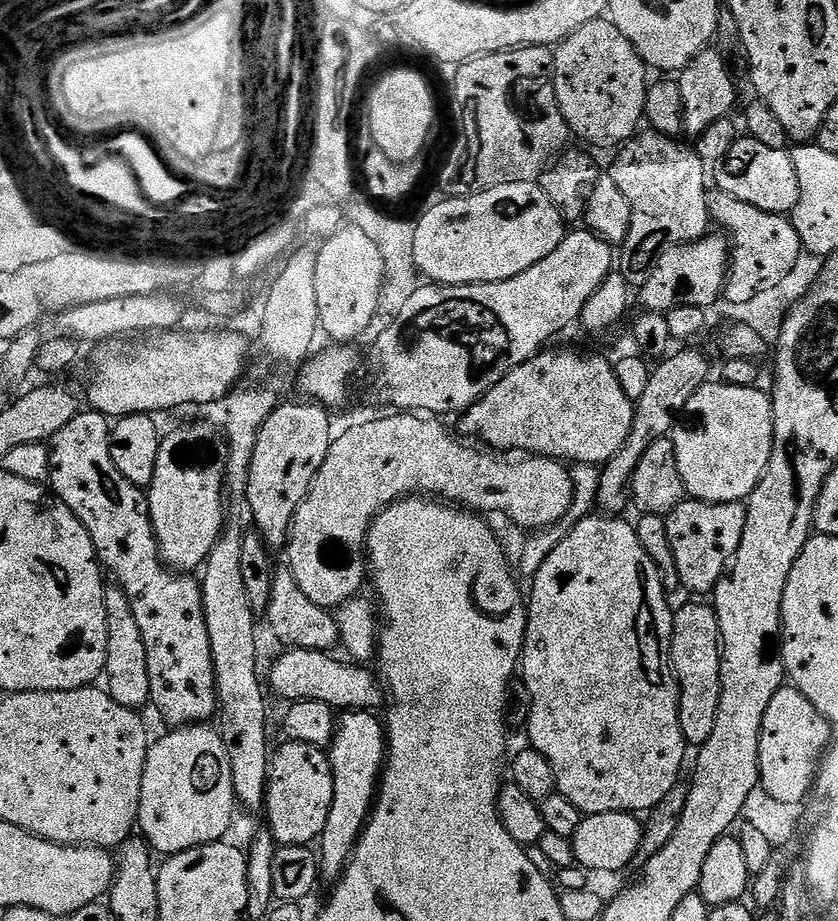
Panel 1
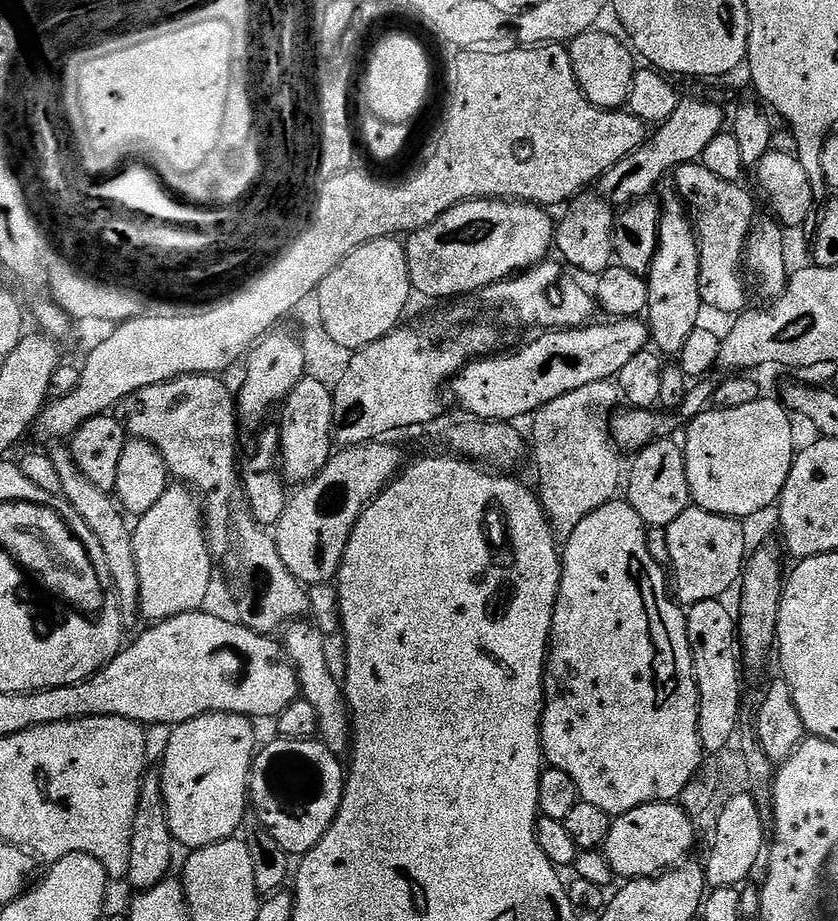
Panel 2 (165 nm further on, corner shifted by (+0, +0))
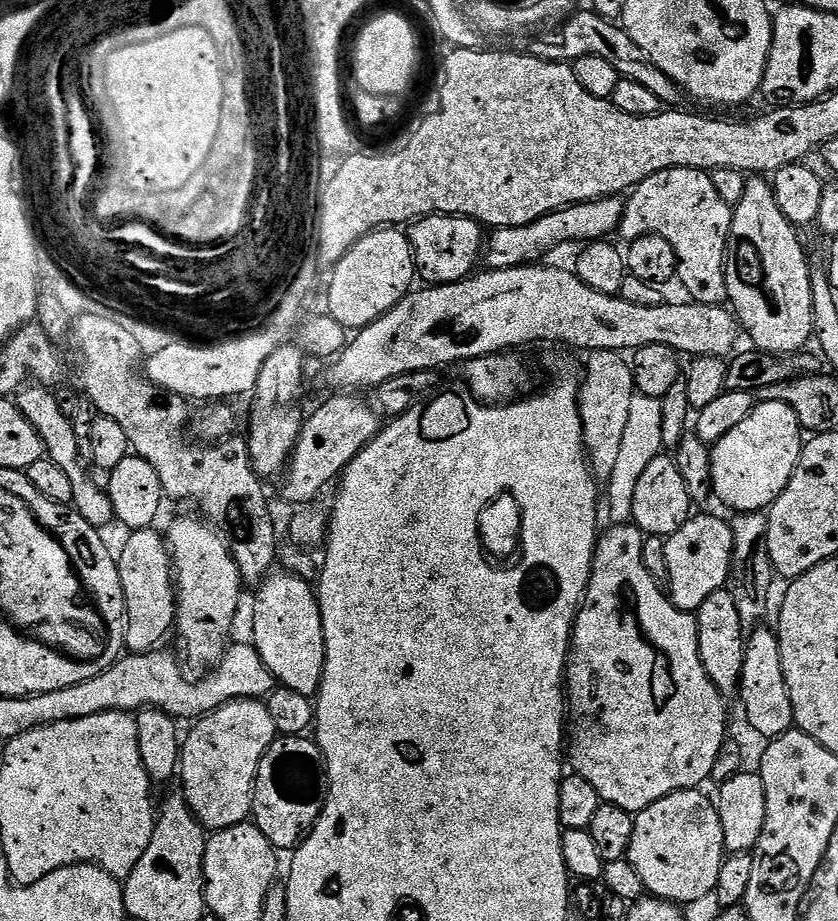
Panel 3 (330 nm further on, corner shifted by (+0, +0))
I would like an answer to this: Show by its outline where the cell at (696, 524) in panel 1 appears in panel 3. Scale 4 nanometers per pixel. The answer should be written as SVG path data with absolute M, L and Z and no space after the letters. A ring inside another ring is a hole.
M693 514L672 536L664 541L666 554L666 592L672 604L683 612L696 613L710 598L727 585L734 550L732 525L720 516Z

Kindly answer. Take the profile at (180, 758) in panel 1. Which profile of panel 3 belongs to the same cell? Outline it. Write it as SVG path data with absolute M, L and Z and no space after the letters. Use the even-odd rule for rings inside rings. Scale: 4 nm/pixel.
M232 700L229 704L215 708L207 716L199 717L189 728L192 729L186 732L182 740L178 769L178 784L184 787L184 801L205 829L233 828L245 823L252 814L252 791L256 785L258 766L266 750L270 750L270 746L278 739L267 703L264 700Z

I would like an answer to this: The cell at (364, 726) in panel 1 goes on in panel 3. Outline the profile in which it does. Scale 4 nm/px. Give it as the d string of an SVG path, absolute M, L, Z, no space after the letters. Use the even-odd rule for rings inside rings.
M283 570L273 571L259 581L256 601L252 604L252 637L251 643L258 650L262 662L272 671L277 685L298 690L298 694L315 697L320 690L320 679L324 677L324 627L320 613L320 601L315 587L307 580L299 580L297 576Z

